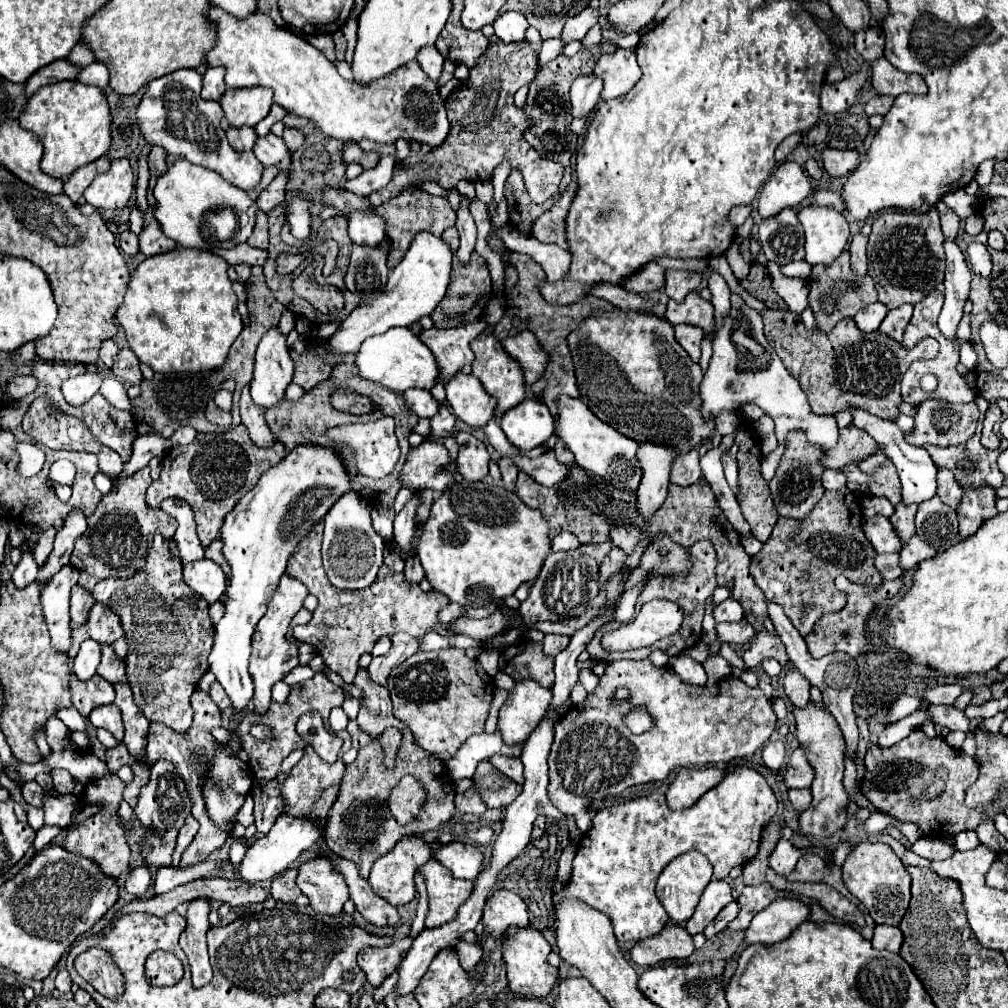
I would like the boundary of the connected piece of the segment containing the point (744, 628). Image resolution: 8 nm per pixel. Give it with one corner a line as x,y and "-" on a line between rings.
742,618
738,622
724,622
724,624
718,624
716,626
718,630
718,636
722,642
728,642
728,644
746,644
756,632
754,628

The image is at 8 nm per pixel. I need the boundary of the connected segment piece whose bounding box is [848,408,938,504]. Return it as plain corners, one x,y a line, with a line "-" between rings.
848,408
848,412
852,414
852,424
866,430
870,436
874,436
874,440
880,444
880,448
894,462
898,476
902,480
902,504
920,504
920,502
926,502
936,496
936,472
938,470
936,470
930,454
924,448
908,444
904,440
902,430
890,420
882,420
878,416
872,416
870,412
862,412
862,408

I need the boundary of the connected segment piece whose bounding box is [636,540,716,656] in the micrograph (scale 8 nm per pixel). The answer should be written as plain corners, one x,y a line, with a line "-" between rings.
698,540
690,548
690,554
692,554
692,560
694,560
694,568
692,568
688,578
652,578
644,586
644,590
640,592
638,602
636,602
636,608
642,608
642,604
650,602
652,598
664,598
664,600
676,602
684,610
684,622
682,622
678,634
674,634
674,640
672,640
674,656
680,654
684,648
694,646
702,638
702,618
704,618
706,600
712,596
712,592
716,588
716,552
714,552
714,546
710,544
710,540

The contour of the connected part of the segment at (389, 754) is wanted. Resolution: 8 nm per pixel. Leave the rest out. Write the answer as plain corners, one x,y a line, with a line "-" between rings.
388,728
386,732
382,732
382,736
378,740
382,742
386,768
392,768
398,760
398,748
402,746
402,732
398,732
398,728

